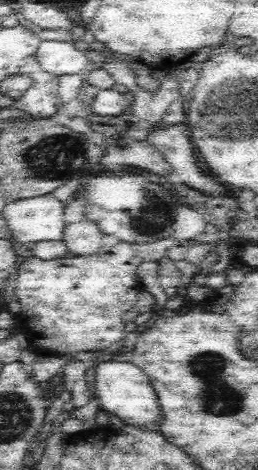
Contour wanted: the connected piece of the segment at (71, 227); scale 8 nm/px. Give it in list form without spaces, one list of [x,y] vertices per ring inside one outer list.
[[[85,219],[66,224],[63,241],[66,243],[71,256],[88,256],[105,249],[104,243],[102,243],[104,235],[96,223]]]

